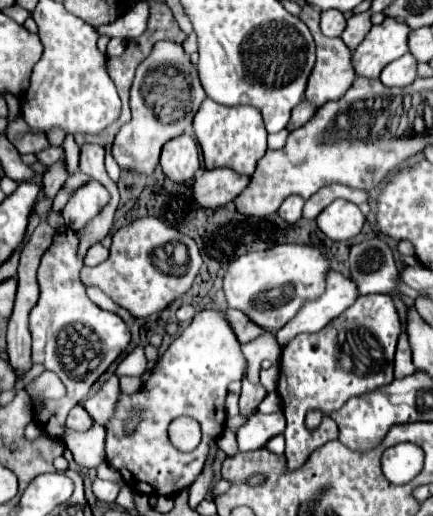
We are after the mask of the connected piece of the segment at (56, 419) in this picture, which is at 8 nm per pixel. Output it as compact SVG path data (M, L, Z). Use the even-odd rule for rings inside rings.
M59 227L37 271L41 295L37 305L31 309L31 357L43 357L43 367L59 375L59 379L67 387L67 395L63 399L35 399L33 421L41 431L45 431L45 435L63 443L73 453L79 467L91 469L105 461L105 429L95 423L89 431L83 433L67 431L67 411L79 403L81 395L87 395L89 387L107 371L107 367L121 355L121 351L127 349L129 327L119 315L99 309L87 297L85 285L79 281L79 271L83 269L83 265L85 263L79 257L77 233L69 227Z

